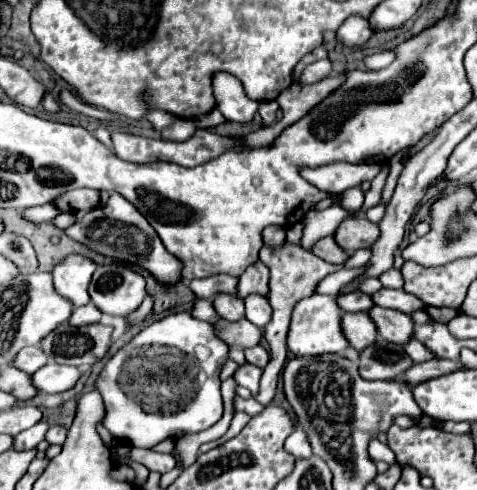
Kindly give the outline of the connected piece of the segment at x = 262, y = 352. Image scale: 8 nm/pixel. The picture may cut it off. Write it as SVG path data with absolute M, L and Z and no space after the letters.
M255 346L255 348L245 350L245 358L247 358L249 364L255 364L259 368L265 368L267 362L269 362L269 352L263 346Z

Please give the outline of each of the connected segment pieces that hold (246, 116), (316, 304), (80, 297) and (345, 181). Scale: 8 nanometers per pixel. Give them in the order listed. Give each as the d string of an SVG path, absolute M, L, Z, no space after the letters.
M219 72L213 76L213 90L219 112L225 116L225 120L231 122L249 122L253 120L259 102L247 98L241 82L225 72Z
M313 294L299 302L299 306L293 310L293 320L287 336L287 346L295 356L317 356L325 352L343 352L349 348L347 338L343 336L341 328L341 308L333 296Z
M67 256L53 270L53 288L75 308L89 302L87 286L95 272L95 264L85 256Z
M333 162L321 168L303 168L301 174L305 180L315 184L321 190L327 192L345 192L351 186L359 186L365 180L373 180L383 166L389 166L389 162L369 162L369 164L349 164L349 162Z

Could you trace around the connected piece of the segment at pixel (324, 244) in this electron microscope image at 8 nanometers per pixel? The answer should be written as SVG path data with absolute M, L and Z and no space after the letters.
M333 234L321 238L321 240L315 244L313 254L319 256L319 258L323 258L325 262L331 262L331 264L343 264L343 262L349 258L349 254L343 252L343 250L339 248L339 244L335 244L335 236L333 236Z

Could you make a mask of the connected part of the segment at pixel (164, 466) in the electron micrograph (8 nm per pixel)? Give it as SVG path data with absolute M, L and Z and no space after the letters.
M133 448L131 450L131 458L141 462L147 470L151 472L159 472L165 474L175 466L175 458L173 454L163 454L163 452L155 452L155 450L141 450L141 448Z

